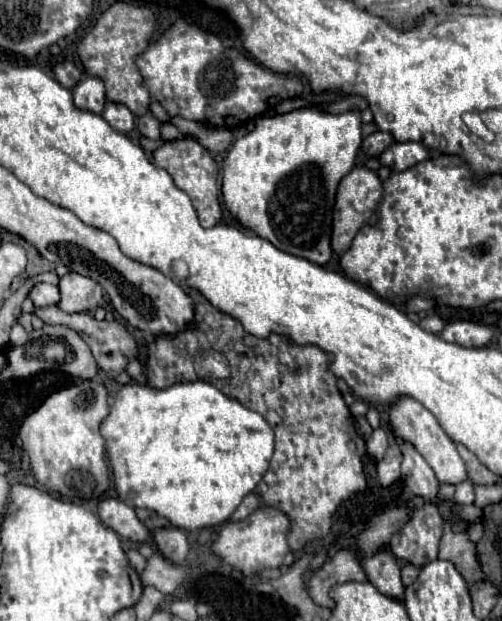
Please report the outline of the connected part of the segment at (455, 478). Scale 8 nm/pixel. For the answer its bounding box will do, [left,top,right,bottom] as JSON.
[391,397,467,485]

